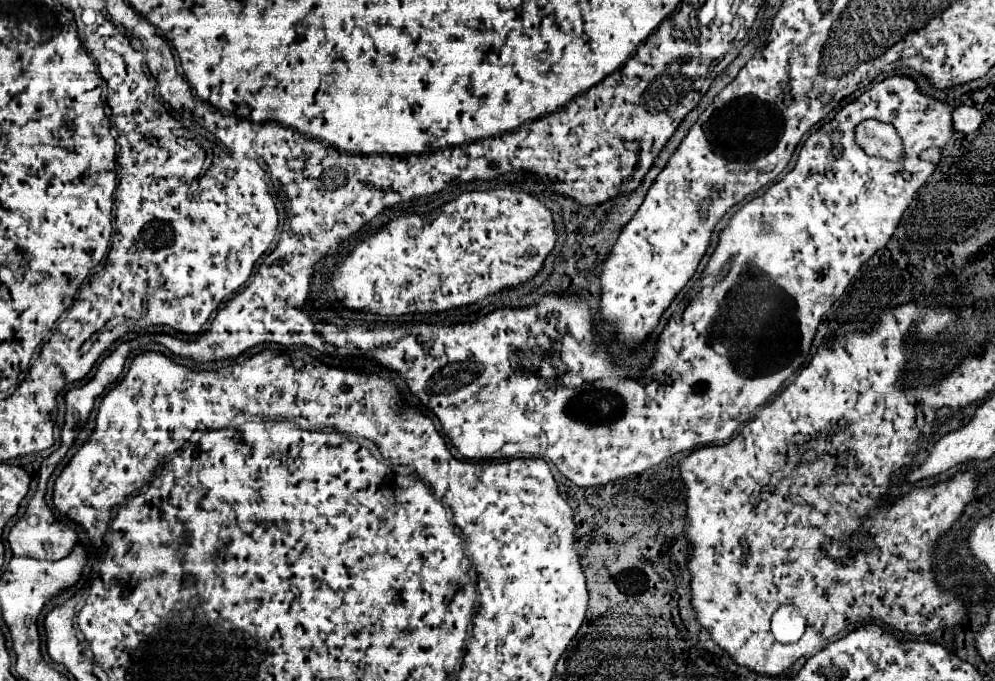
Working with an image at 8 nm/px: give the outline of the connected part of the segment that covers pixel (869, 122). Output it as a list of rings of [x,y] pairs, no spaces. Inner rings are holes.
[[[865,119],[855,127],[855,143],[869,155],[881,157],[891,163],[901,163],[905,159],[903,141],[891,123],[877,119]]]

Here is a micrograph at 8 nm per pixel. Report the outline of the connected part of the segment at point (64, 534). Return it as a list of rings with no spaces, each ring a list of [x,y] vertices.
[[[61,431],[61,445],[59,445],[59,449],[57,449],[51,457],[47,457],[47,459],[41,463],[37,491],[33,493],[33,497],[31,497],[31,501],[29,501],[29,505],[27,505],[25,515],[11,527],[9,537],[7,537],[9,547],[11,547],[13,555],[17,555],[17,557],[33,557],[33,559],[59,561],[59,559],[67,557],[67,555],[71,553],[71,549],[75,547],[75,543],[77,543],[77,533],[75,533],[71,527],[59,523],[59,521],[55,519],[55,515],[51,513],[51,509],[47,507],[45,499],[43,499],[43,497],[45,497],[45,489],[47,489],[49,475],[53,473],[55,465],[65,457],[65,453],[67,453],[67,449],[71,447],[71,443],[73,443],[73,437],[71,437],[71,435],[63,435],[63,431]]]

